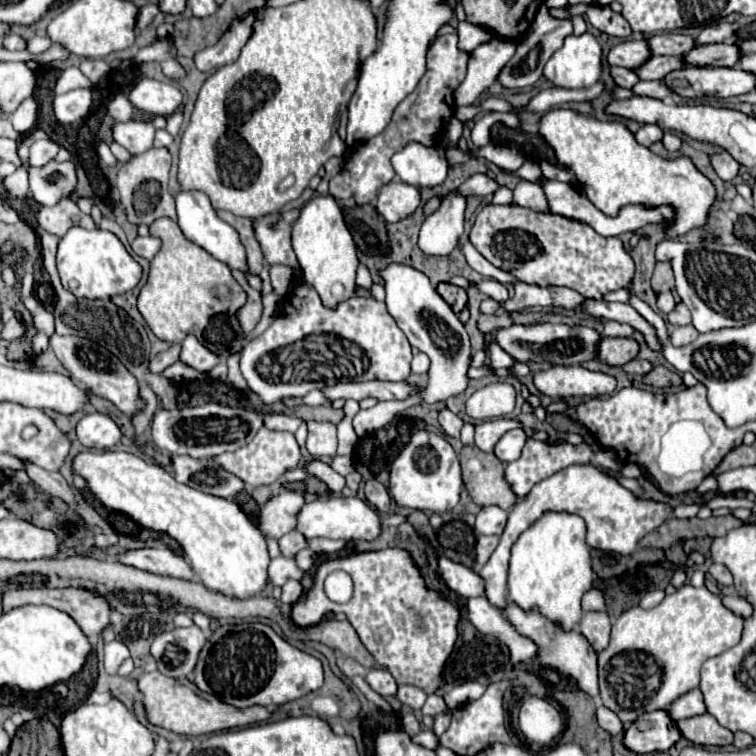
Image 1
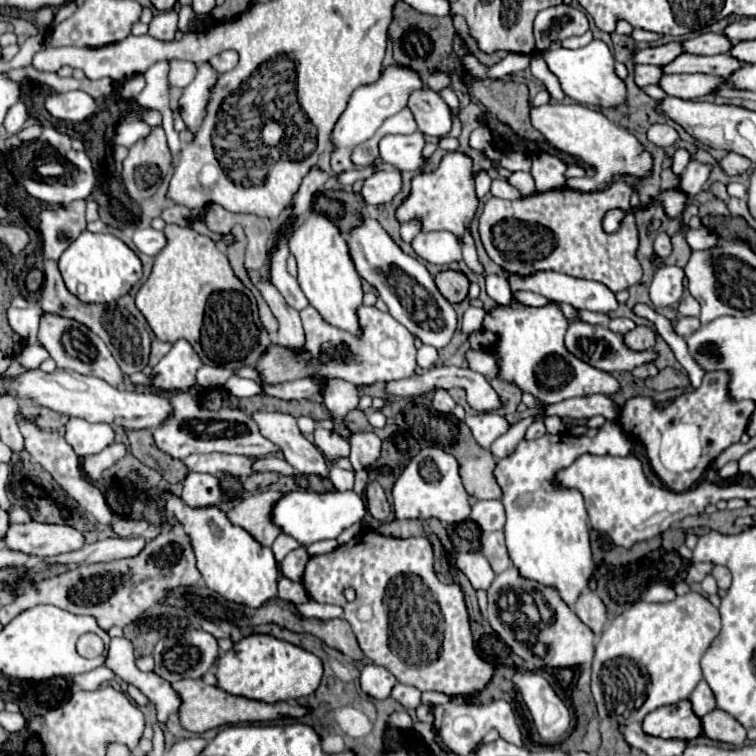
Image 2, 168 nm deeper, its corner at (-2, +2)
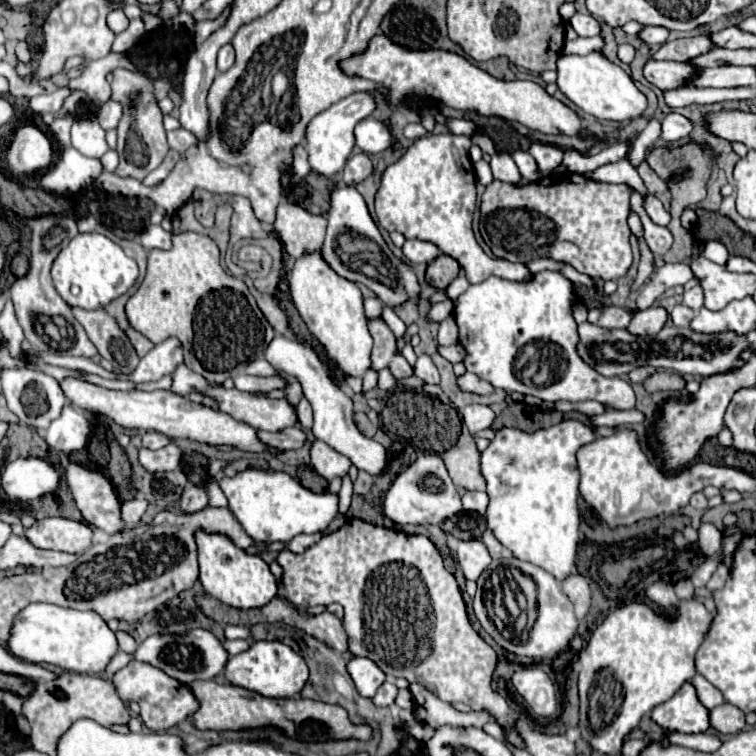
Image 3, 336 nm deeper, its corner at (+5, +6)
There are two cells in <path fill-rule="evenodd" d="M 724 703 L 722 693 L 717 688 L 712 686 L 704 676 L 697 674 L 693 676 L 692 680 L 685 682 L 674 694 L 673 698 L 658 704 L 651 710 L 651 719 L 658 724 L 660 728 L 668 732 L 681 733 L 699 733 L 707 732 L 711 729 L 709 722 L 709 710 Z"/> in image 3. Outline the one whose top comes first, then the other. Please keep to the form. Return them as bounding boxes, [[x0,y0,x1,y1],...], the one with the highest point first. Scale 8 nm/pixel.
[[689,673,724,710],[651,682,711,733]]

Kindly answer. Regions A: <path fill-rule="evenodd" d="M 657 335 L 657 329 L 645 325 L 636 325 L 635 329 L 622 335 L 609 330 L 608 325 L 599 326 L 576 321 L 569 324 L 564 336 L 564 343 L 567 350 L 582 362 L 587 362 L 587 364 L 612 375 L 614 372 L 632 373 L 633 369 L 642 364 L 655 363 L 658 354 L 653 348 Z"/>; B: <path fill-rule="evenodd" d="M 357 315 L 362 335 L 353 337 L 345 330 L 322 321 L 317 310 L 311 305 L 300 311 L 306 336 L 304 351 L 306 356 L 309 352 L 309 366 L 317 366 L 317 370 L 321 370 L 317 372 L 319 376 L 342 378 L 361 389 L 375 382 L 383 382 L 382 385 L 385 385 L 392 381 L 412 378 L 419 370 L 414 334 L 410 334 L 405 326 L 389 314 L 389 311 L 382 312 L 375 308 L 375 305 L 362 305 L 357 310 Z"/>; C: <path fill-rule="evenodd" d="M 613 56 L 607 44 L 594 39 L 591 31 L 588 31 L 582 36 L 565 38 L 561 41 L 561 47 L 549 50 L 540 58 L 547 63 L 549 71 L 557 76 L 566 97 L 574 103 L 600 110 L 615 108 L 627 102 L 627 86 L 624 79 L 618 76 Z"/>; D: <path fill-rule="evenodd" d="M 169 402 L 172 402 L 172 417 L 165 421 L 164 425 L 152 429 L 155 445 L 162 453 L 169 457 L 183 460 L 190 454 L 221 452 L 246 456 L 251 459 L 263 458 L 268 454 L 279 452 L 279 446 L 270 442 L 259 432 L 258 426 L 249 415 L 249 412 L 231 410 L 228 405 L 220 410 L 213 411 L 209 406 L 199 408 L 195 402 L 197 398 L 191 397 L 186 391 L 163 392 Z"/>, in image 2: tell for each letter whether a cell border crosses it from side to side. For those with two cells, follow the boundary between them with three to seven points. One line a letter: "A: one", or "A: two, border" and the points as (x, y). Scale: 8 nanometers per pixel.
A: two, border (624, 335), (623, 340), (632, 349), (652, 349)
B: one
C: two, border (594, 39), (576, 48), (561, 47)
D: one

